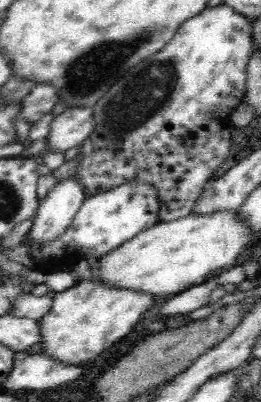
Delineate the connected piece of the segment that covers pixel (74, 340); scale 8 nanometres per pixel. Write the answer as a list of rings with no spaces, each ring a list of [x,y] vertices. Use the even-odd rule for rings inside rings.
[[[100,278],[77,282],[72,288],[56,292],[52,297],[49,312],[38,320],[41,350],[49,358],[60,360],[65,364],[93,361],[103,350],[122,341],[131,332],[131,328],[160,303],[161,299],[151,291],[112,286],[112,284],[105,284]]]

